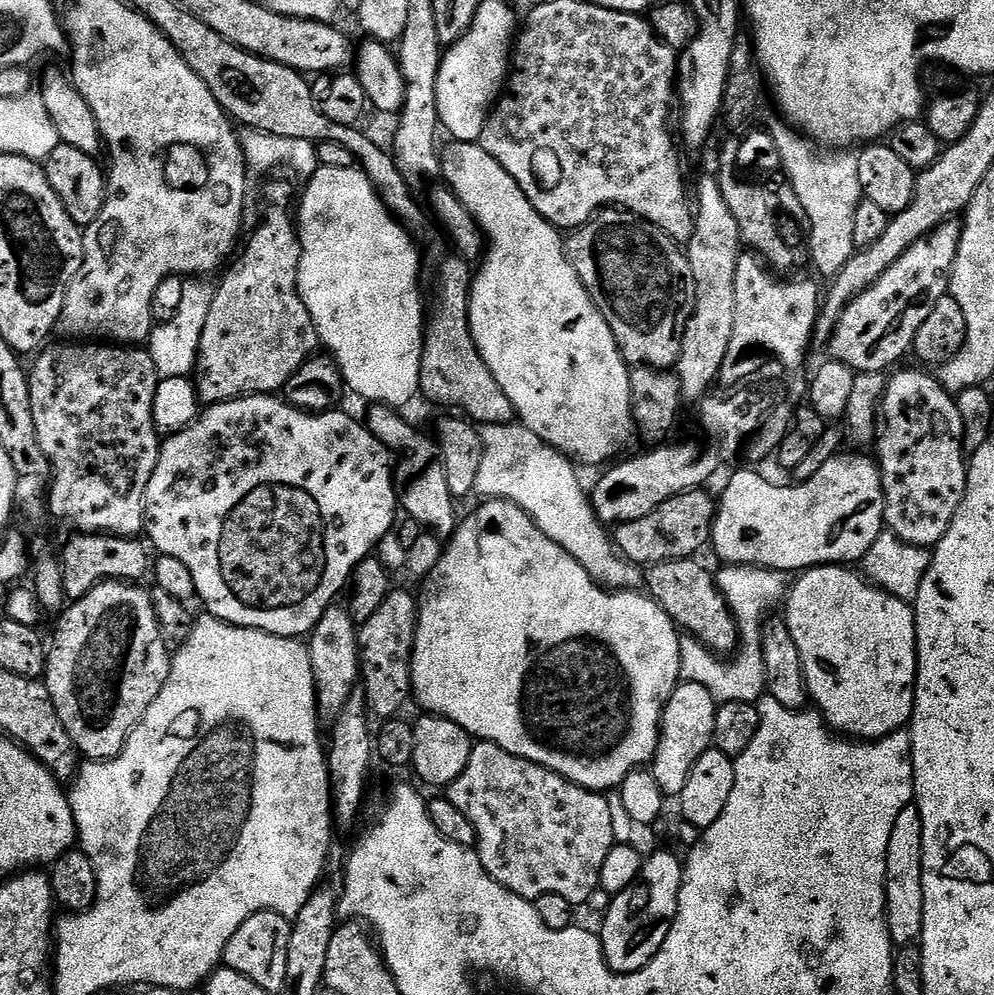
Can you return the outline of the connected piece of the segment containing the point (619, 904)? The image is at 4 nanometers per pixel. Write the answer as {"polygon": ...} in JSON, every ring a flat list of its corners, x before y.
{"polygon":[[656,852,652,857,647,857,637,879,611,897,612,905,604,916,604,925,598,928,598,935,612,971,637,972,658,954,662,942,666,942,666,934,674,918,680,912,683,877,681,857,676,857,672,852]]}

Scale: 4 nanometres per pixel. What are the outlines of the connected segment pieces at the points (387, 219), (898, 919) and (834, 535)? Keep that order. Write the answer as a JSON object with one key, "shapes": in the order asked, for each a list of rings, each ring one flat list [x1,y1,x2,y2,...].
{"shapes":[[[249,128,239,133,240,148,244,152,244,165,248,167,249,173,268,172,271,168,280,168,285,164,293,168,300,176,312,176,308,185,304,188,304,197,300,200,300,216,298,212,298,231,300,234,300,273,298,274,298,286,300,297,310,310,310,318,316,327,316,335,319,343,324,344,330,353,340,372,344,376,344,382,349,393,357,392,362,399,372,404,386,404,390,408,403,409,403,404,408,404,412,399,417,399,420,391,420,355,424,345,424,325,426,323,426,304,420,301,420,260,422,264,422,252,416,249,413,233,409,232,395,216,389,212,385,204,376,193,376,188,370,182,370,178,359,167,347,168,346,170,334,170,333,168,322,168,318,162,316,144,310,140,299,140,298,138,282,138,278,134,266,134,257,128]],[[911,804,898,814,890,832,886,850,886,886,884,887,884,915,887,932,895,947,915,945,921,936,925,912,925,895,922,894,922,818,921,812]],[[837,454,834,458,830,458,830,462,826,462,826,466,822,466,822,470,818,470,818,474,814,474,803,482,793,483,793,488,783,488,780,484,771,484,766,477,759,476,756,472,734,473,729,478,728,485,724,488,724,493,718,496,716,518,712,522,711,551,716,551,724,559,723,563,728,566,733,564,747,564,753,568,769,568,775,572,783,572,785,574,799,574,810,568,818,568,821,564,852,566,855,565,855,560,856,563,863,561,871,546,874,545,875,540,879,538,880,533,885,531,886,528,884,522,884,491,882,490,882,482,880,481,879,467,871,455,844,455]]]}

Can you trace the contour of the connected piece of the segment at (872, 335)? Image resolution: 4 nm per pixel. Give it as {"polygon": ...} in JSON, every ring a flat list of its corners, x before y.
{"polygon":[[956,218,940,224,929,236,923,236,917,244,910,246,910,250,906,250,906,254,902,254,902,258,898,258,894,266,890,266,886,274,882,274,882,278,878,278,878,282,874,282,845,306,830,341,831,355,835,359,841,360,843,364,849,364,855,373,884,372,891,364,898,363,904,355,912,352,912,343,918,334,918,326,926,322,930,310,938,306,941,298,949,295,948,280,952,277,954,258,958,254,961,227,961,221]]}

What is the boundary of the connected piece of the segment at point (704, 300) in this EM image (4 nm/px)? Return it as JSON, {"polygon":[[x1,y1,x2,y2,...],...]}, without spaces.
{"polygon":[[715,175,702,177,700,185,694,188,694,215,696,225,688,239,686,255,694,274,696,305,684,331,674,375,680,381,681,397,699,402,709,395,708,387,717,383,726,350,730,348,730,334,734,332,734,270,742,255,742,241]]}

